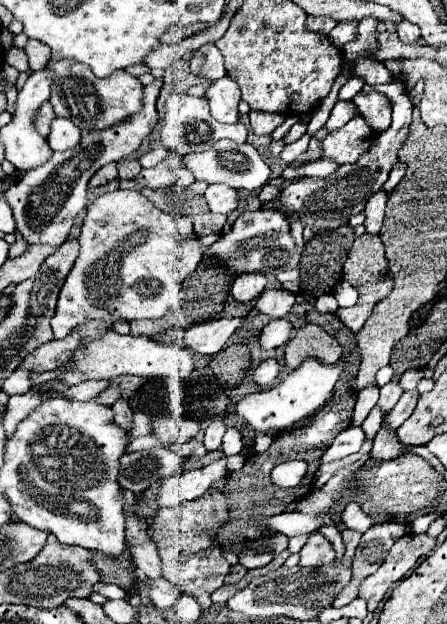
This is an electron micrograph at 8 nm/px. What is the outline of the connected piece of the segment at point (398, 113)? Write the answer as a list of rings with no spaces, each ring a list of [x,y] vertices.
[[[393,81],[389,84],[365,84],[362,91],[367,91],[367,93],[369,91],[379,91],[379,93],[389,97],[389,101],[393,105],[391,127],[379,135],[377,149],[365,153],[365,157],[361,157],[361,161],[357,161],[353,165],[341,165],[333,175],[329,175],[325,179],[301,177],[299,181],[287,185],[273,201],[269,201],[269,205],[275,205],[271,209],[283,213],[289,223],[291,223],[291,217],[295,213],[295,217],[301,217],[303,225],[309,223],[309,227],[313,227],[317,233],[339,229],[341,225],[345,225],[349,221],[351,215],[357,215],[357,213],[363,211],[365,201],[375,191],[379,191],[383,187],[393,163],[399,161],[397,154],[401,145],[407,139],[409,123],[411,123],[411,99],[409,99],[409,93],[405,89],[405,83],[403,81]]]

